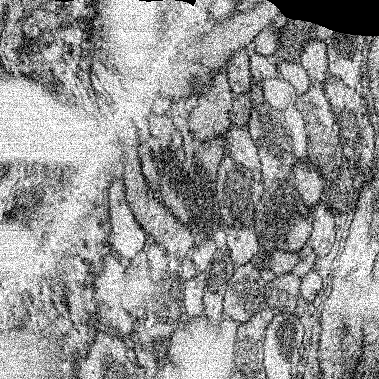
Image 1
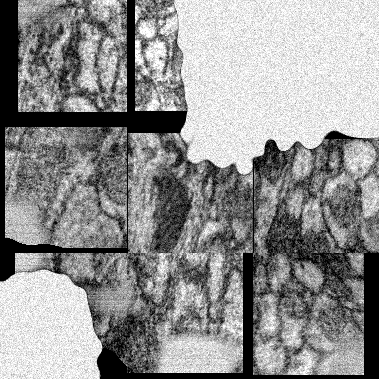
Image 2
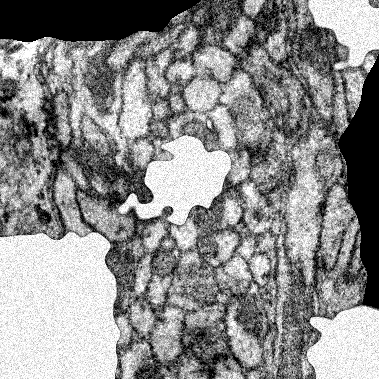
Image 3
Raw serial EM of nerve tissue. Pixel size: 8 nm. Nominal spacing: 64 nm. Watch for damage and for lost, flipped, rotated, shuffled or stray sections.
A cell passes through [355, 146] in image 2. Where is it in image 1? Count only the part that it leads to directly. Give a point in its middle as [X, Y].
[279, 94]

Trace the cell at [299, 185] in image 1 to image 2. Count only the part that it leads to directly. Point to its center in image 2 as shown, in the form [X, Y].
[373, 238]

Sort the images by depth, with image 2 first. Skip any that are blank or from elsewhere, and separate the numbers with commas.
2, 3, 1

